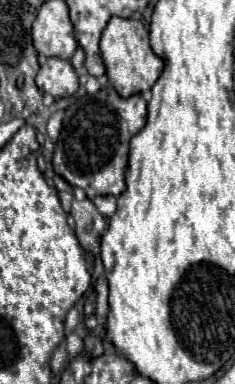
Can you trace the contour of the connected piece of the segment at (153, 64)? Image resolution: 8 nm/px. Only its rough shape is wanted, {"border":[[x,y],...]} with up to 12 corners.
{"border":[[111,17],[101,35],[121,97],[153,87],[163,59],[137,19]]}

